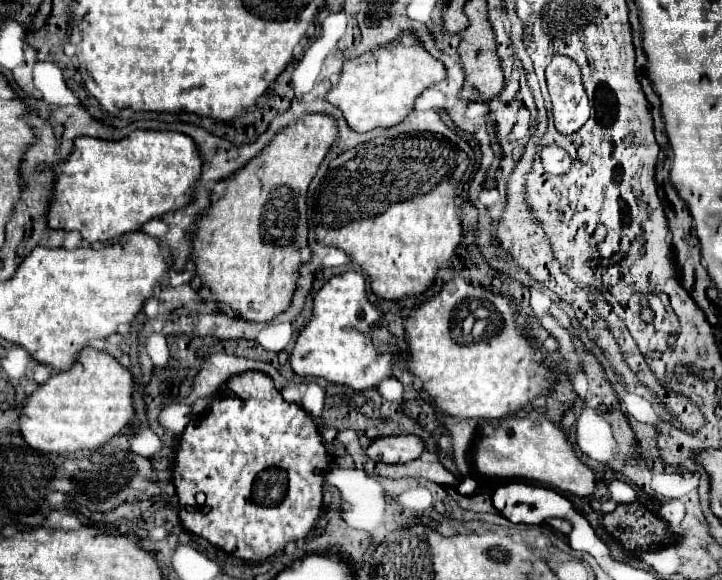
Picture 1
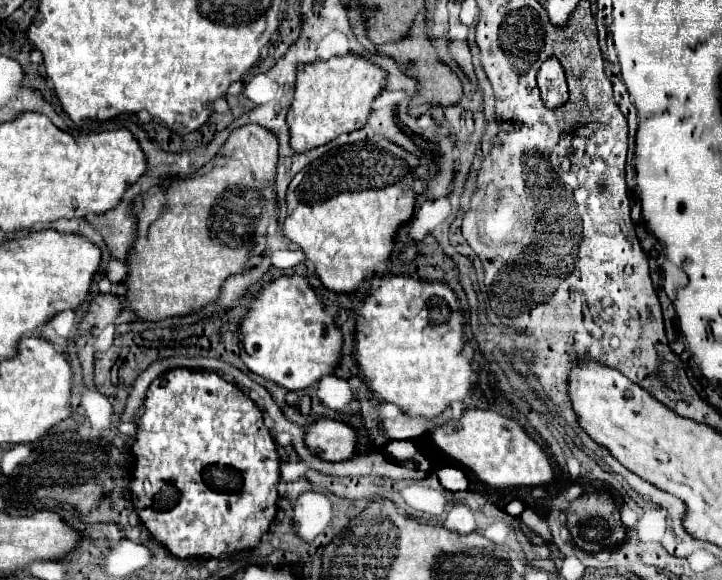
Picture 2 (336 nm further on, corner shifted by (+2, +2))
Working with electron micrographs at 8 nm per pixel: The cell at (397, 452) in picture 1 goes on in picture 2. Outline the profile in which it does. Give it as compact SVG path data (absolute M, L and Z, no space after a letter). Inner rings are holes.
M322 419L308 427L306 443L312 453L326 461L346 461L356 453L358 431L342 421Z

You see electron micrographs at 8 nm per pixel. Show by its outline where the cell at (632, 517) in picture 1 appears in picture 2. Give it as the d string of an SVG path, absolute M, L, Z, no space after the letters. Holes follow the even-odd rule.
M584 493L566 509L568 515L568 529L572 533L574 543L586 553L610 551L616 549L626 539L626 527L620 523L620 509L616 501L606 493Z

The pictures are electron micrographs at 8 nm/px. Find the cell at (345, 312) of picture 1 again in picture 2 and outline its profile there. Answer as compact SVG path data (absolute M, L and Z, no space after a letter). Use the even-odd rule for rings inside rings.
M290 275L290 277L278 277L274 279L266 289L260 291L260 295L252 301L252 307L248 309L242 325L242 361L250 371L256 375L274 381L290 391L302 391L314 383L318 383L324 375L334 373L340 359L342 359L342 331L334 323L334 319L324 311L314 287L308 283L306 277Z

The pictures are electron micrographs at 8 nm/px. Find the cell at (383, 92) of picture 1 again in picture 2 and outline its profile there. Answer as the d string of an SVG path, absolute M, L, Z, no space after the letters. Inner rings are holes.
M354 53L344 57L330 57L328 61L308 63L298 69L296 93L288 113L292 149L298 153L310 151L342 133L350 133L366 125L372 113L372 103L382 93L386 77L388 73L382 67Z

